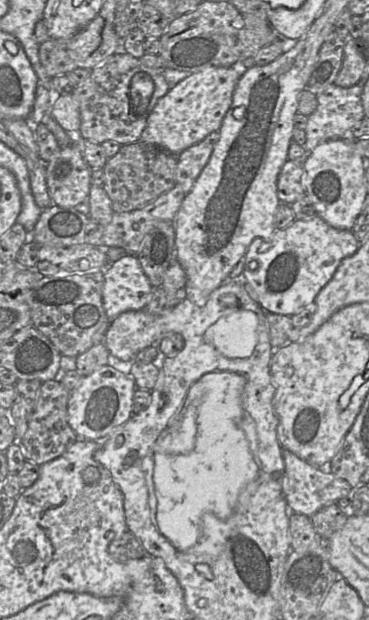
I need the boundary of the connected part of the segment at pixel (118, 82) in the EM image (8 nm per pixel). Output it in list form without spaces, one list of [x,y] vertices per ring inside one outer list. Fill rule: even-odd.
[[[120,51],[109,56],[71,92],[79,100],[81,136],[101,145],[109,140],[121,146],[139,141],[149,115],[169,89],[163,73],[145,66],[140,59]]]

